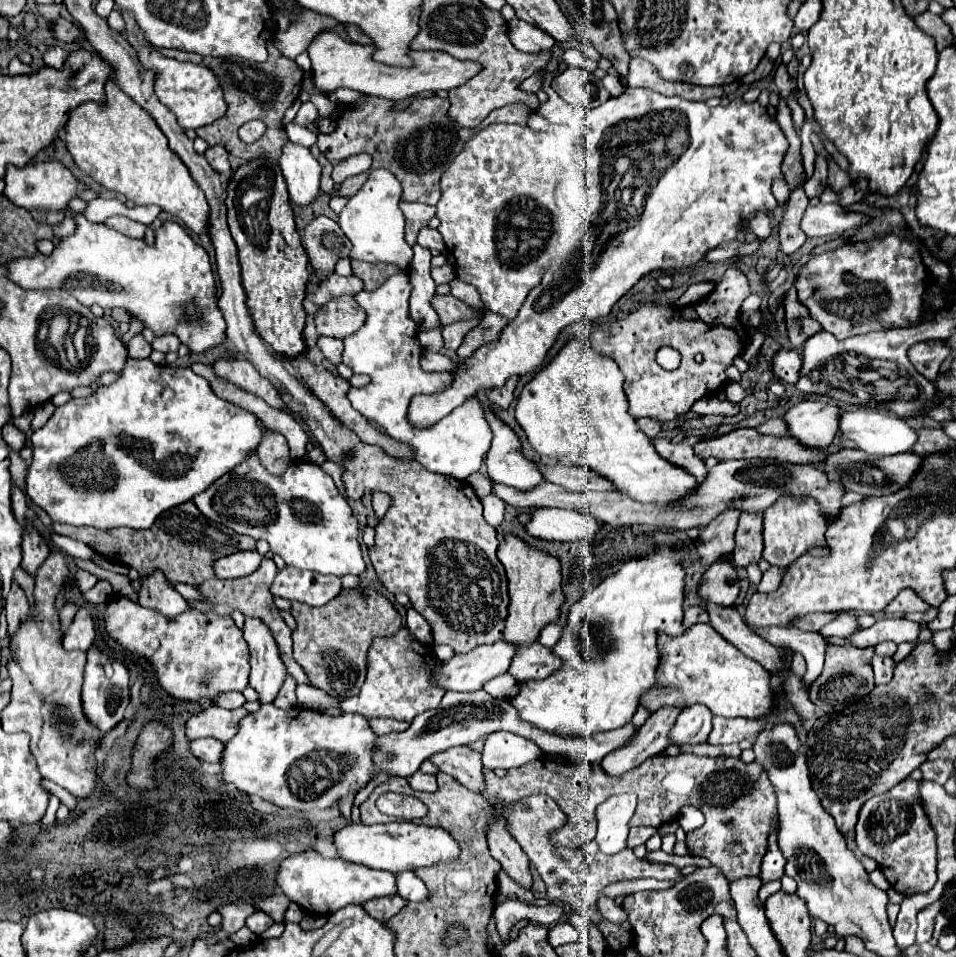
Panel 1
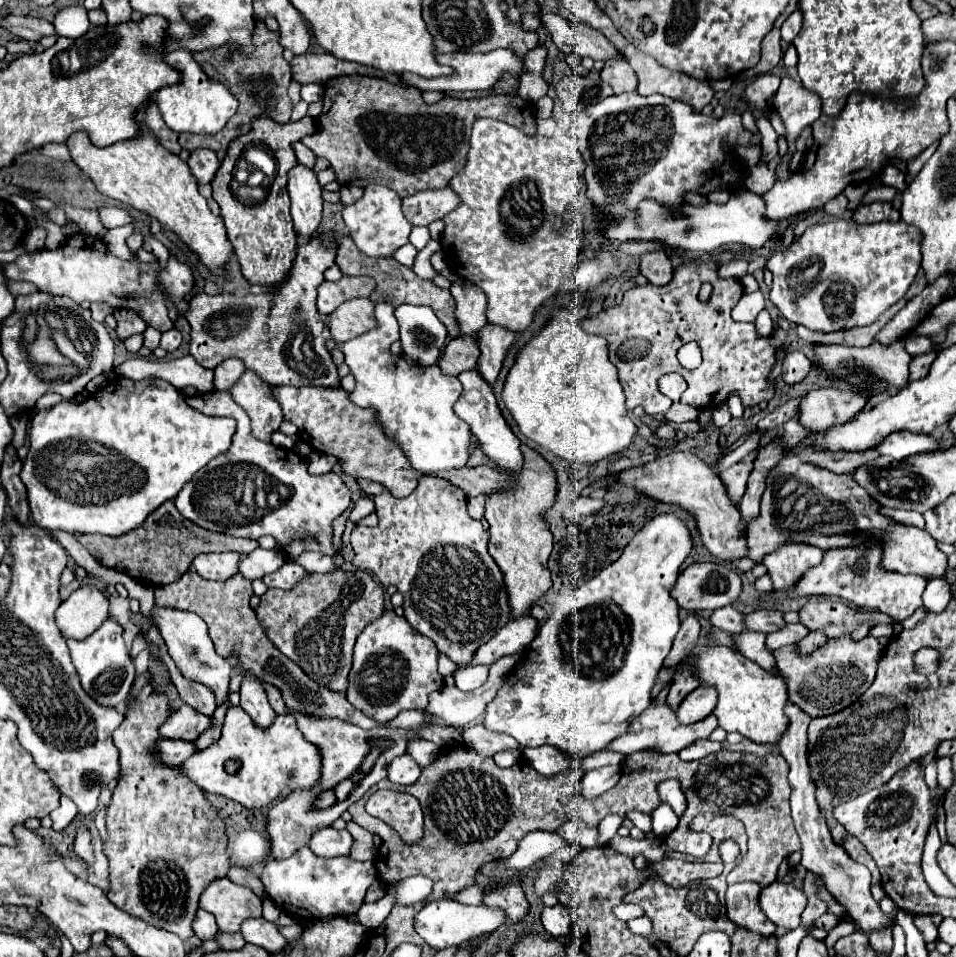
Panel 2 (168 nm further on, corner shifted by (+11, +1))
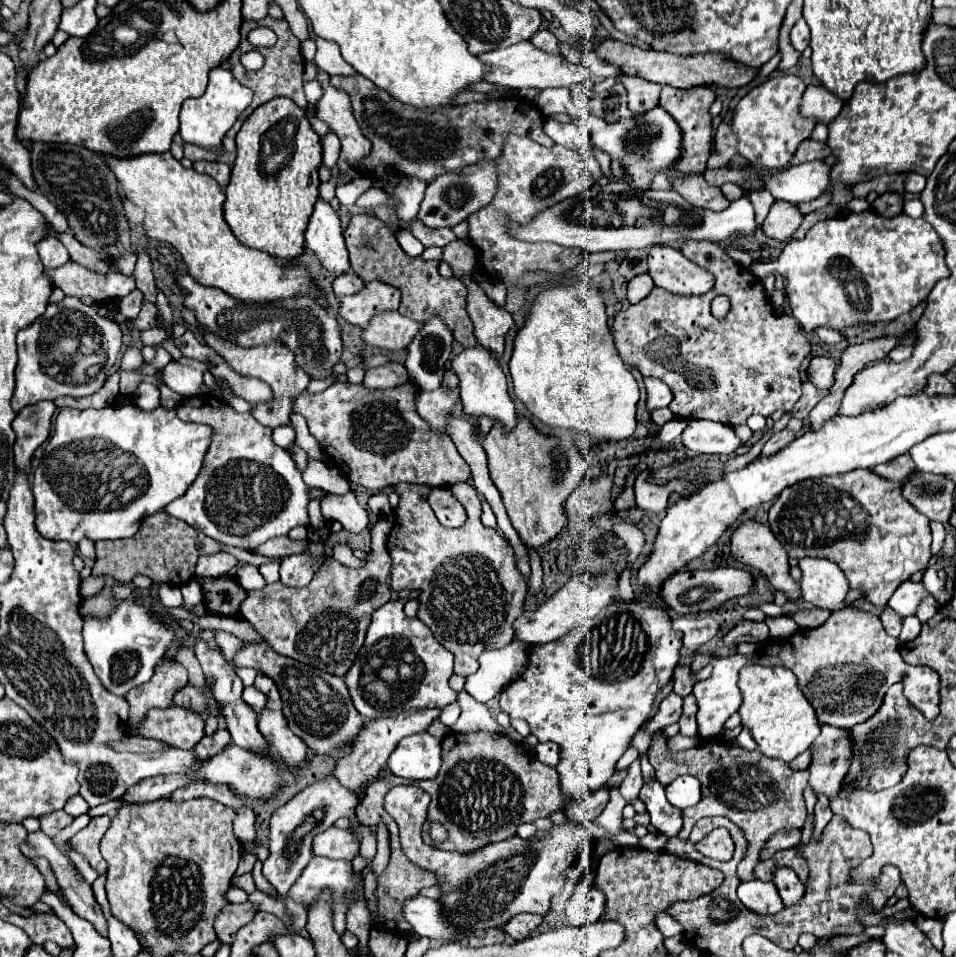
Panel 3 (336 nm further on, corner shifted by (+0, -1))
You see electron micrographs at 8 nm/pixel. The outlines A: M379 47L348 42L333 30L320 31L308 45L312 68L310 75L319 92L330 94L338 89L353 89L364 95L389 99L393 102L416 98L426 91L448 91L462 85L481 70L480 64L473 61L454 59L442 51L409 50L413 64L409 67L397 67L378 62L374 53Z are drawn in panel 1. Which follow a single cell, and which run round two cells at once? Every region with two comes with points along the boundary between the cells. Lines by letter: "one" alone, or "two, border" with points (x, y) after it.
A: one

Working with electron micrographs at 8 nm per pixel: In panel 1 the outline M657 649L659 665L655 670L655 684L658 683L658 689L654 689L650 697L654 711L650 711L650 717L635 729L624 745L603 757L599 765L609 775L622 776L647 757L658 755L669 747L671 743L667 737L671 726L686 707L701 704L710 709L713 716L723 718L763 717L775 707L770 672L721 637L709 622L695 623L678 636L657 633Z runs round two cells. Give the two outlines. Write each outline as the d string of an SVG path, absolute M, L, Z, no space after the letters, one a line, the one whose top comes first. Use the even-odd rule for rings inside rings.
M709 622L695 623L678 636L657 633L657 649L659 665L655 670L655 684L658 683L658 689L654 689L650 697L650 703L654 703L654 711L650 713L656 713L662 708L682 710L697 704L706 706L713 716L723 718L757 718L769 715L773 711L775 702L770 686L770 672L721 637Z
M662 708L651 713L645 723L635 729L633 736L620 748L606 754L599 765L609 775L622 776L640 765L647 757L662 753L671 745L667 737L680 712L681 709L678 708Z

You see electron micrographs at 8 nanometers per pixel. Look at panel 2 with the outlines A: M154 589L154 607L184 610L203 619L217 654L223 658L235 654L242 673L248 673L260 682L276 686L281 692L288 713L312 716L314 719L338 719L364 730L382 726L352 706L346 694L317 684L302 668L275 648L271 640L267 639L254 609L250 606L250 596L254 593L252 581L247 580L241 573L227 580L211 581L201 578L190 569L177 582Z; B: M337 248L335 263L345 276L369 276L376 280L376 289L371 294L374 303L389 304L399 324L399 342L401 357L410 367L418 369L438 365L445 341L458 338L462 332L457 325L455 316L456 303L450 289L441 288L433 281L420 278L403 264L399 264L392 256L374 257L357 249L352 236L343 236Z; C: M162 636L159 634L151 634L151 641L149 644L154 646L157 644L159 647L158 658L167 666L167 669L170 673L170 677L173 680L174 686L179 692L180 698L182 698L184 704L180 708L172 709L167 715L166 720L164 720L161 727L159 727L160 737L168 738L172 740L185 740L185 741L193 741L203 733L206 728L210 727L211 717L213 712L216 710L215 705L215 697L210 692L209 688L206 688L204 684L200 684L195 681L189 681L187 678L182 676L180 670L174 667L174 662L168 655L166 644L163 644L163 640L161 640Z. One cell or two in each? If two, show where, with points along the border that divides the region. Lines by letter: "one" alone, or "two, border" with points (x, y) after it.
A: one
B: two, border (393, 308), (403, 303), (426, 305), (445, 327), (448, 334)
C: two, border (184, 704), (190, 705), (209, 717)

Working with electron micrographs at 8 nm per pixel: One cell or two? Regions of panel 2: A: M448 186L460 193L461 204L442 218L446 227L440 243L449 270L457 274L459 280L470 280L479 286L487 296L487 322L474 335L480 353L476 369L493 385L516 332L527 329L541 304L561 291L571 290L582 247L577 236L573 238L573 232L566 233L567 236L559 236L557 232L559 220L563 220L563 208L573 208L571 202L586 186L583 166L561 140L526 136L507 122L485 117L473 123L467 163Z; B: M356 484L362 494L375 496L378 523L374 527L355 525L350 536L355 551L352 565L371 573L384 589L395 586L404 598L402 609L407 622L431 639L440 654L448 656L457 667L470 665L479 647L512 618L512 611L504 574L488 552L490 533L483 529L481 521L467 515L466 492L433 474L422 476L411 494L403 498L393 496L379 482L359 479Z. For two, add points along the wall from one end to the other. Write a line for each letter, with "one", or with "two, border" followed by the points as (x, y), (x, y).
A: two, border (487, 321), (503, 325), (515, 333)
B: one

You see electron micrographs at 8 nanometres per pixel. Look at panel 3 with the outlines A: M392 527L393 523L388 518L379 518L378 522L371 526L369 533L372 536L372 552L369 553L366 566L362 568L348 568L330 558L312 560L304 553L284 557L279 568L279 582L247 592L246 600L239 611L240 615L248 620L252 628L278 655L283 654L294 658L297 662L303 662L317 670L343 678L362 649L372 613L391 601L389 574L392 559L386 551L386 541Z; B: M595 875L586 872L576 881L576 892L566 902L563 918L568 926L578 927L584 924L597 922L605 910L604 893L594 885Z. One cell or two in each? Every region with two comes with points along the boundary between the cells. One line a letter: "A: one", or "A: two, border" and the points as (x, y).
A: two, border (323, 560), (311, 577), (311, 580), (303, 586), (286, 586), (279, 581)
B: one

